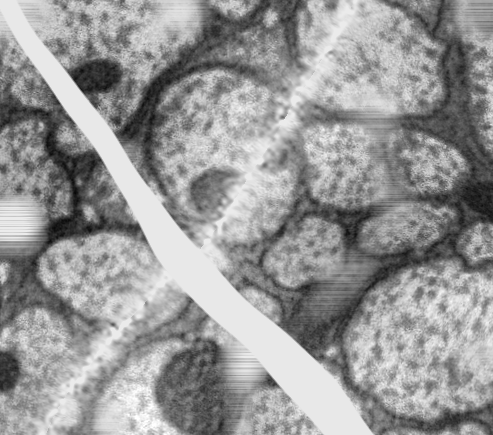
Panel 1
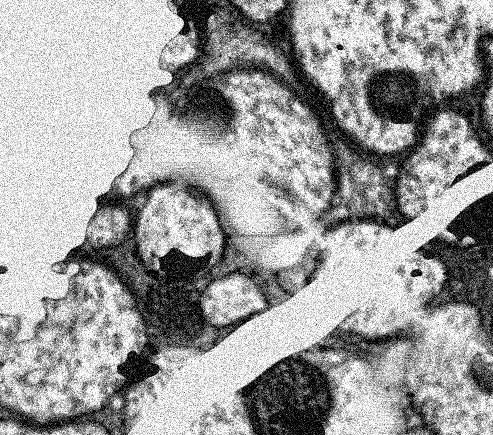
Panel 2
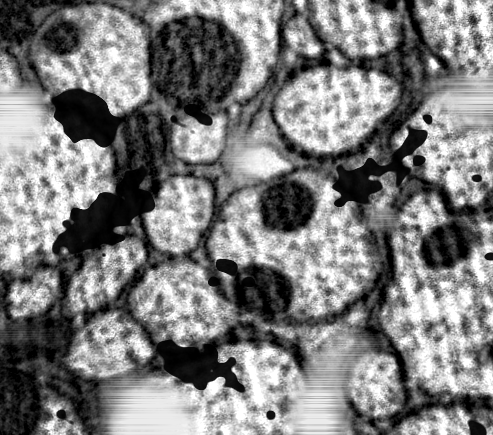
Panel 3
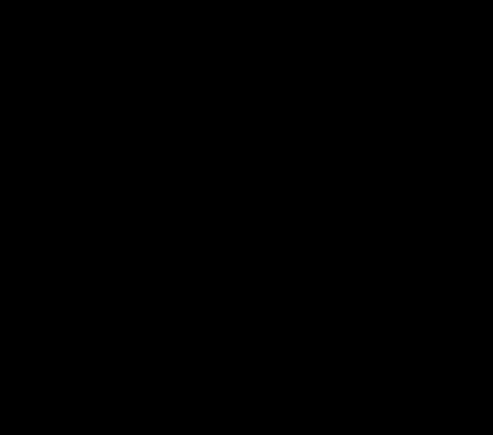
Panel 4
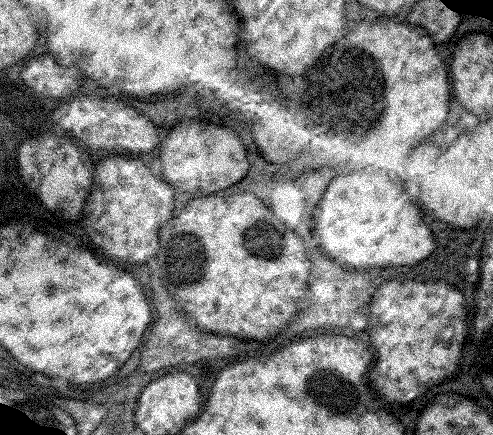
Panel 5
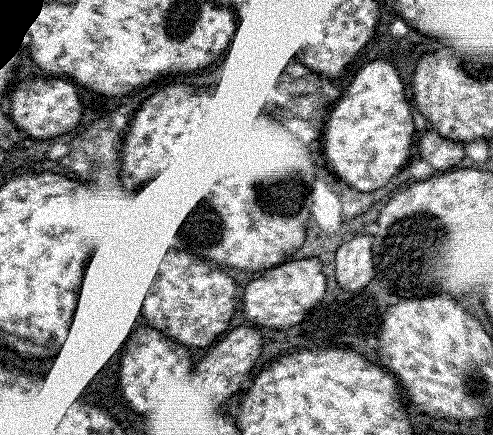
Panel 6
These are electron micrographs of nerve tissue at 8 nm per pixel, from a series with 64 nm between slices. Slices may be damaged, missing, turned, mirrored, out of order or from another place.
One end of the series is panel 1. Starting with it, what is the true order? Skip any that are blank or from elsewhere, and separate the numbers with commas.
1, 6, 3, 5, 2

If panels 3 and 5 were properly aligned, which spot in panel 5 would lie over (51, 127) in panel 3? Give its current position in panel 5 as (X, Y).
(209, 9)

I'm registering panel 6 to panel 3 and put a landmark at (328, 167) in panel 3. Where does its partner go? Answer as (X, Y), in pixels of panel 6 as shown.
(311, 145)

